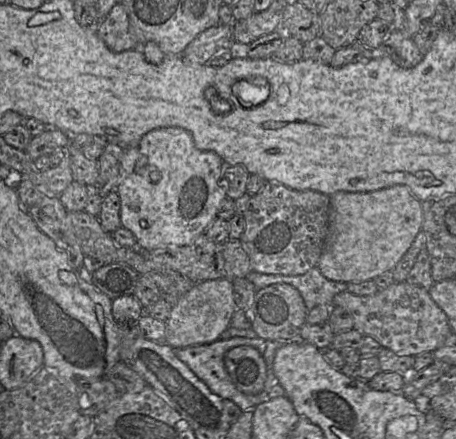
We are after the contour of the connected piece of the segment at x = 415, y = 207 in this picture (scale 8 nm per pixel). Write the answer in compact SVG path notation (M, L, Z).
M405 185L372 192L339 191L330 200L329 232L317 267L332 281L364 282L393 271L422 230L422 202Z

